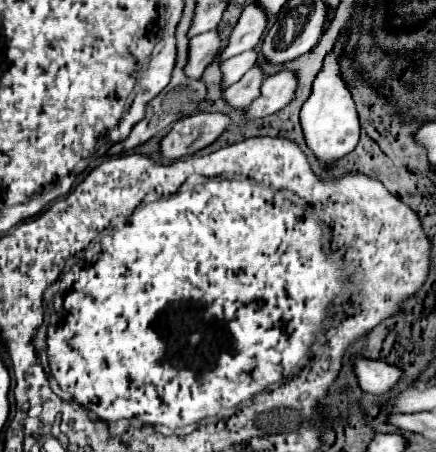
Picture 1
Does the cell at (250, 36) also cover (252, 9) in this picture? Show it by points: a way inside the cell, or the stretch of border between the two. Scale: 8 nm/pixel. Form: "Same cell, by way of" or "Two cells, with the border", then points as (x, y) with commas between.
Same cell, by way of (252, 36)

